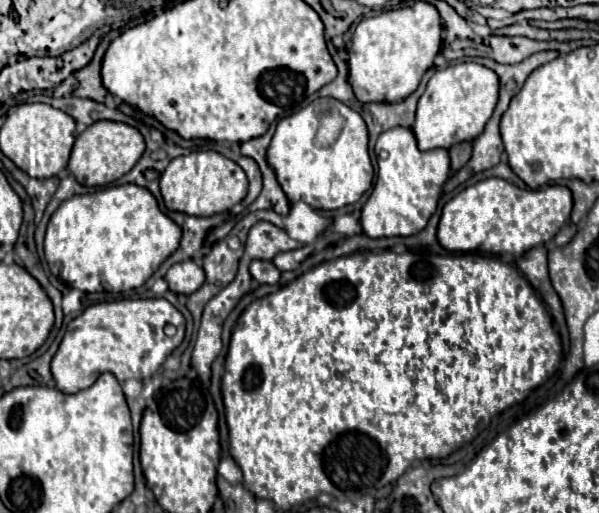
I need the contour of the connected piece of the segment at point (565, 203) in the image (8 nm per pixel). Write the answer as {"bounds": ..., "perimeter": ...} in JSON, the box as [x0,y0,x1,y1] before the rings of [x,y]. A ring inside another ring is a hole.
{"bounds":[438,177,572,255],"perimeter":[[[488,177],[484,181],[478,181],[476,185],[462,189],[444,205],[438,223],[438,243],[448,251],[484,249],[490,253],[506,251],[506,253],[520,255],[532,245],[550,241],[560,231],[560,227],[570,219],[570,211],[572,211],[572,193],[568,187],[546,185],[540,189],[520,189],[500,177]]]}

